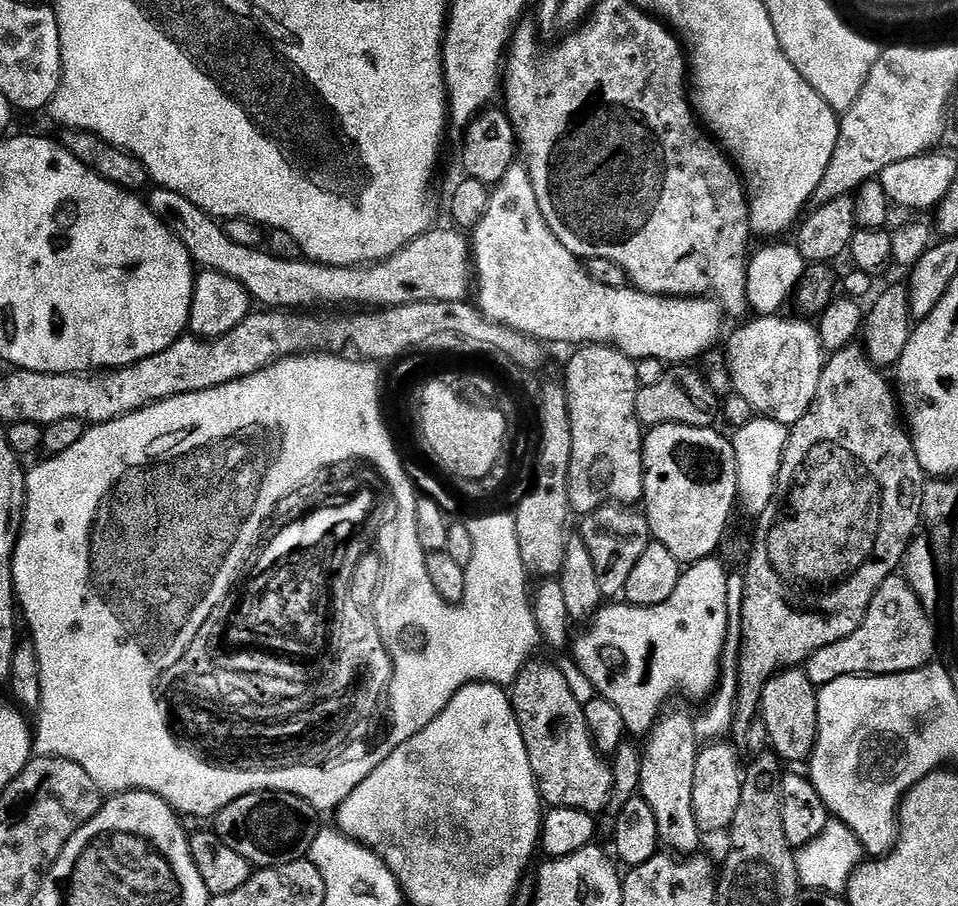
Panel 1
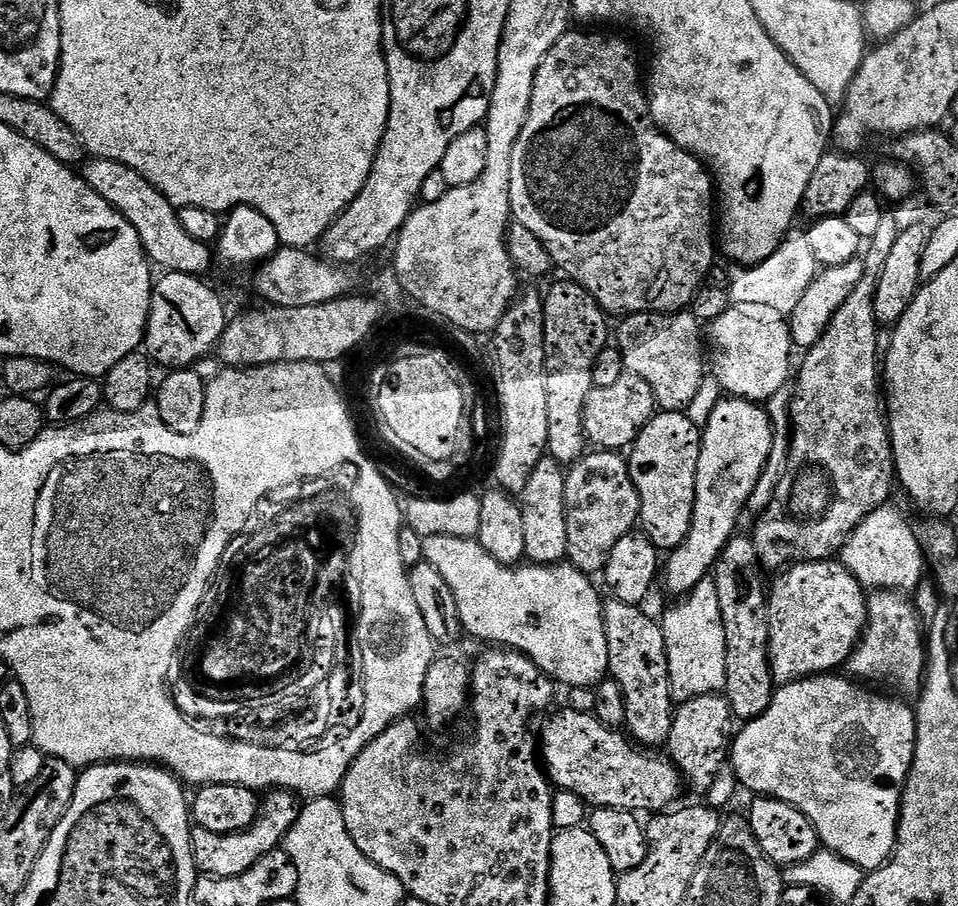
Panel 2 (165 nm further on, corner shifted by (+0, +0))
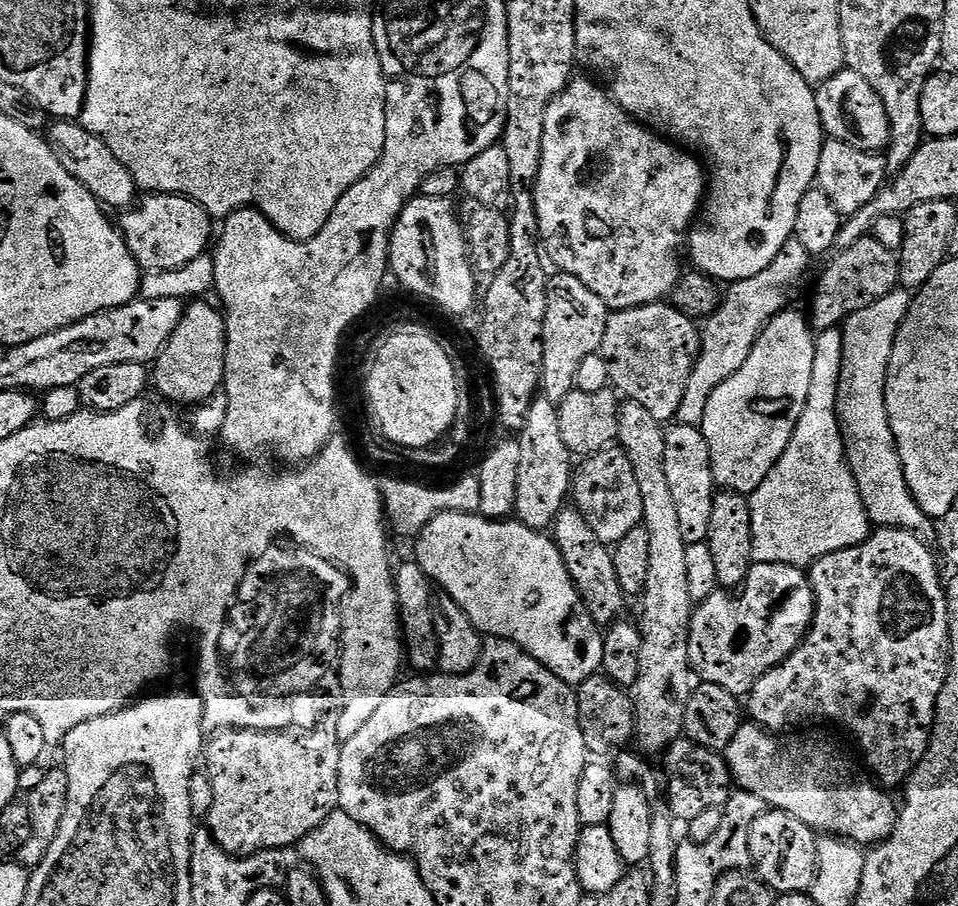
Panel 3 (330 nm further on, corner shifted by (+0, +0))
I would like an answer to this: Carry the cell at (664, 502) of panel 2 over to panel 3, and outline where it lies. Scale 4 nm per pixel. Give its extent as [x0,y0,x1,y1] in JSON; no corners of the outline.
[664,423,714,545]

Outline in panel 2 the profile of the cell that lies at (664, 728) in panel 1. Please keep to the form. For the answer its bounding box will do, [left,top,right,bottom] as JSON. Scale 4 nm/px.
[605,598,674,746]

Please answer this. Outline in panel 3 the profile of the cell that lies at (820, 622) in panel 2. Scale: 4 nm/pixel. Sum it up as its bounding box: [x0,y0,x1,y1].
[688,563,816,697]

